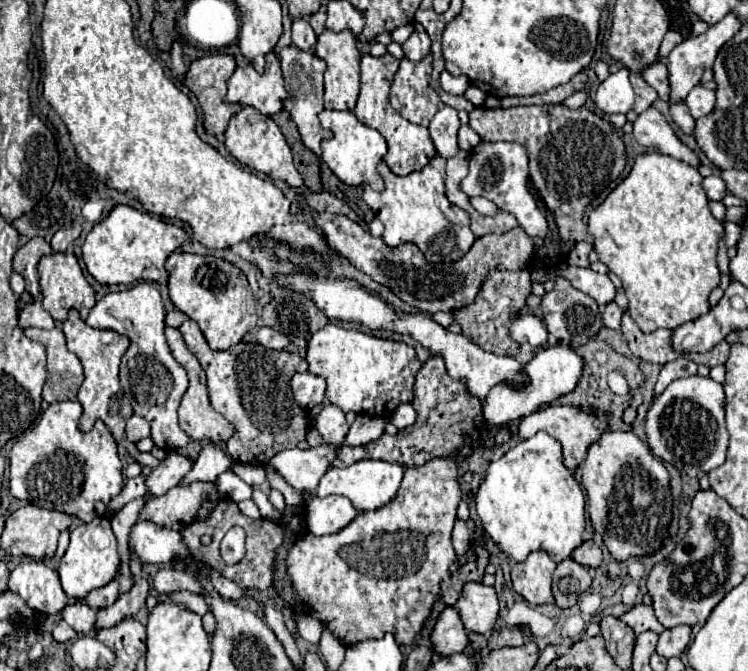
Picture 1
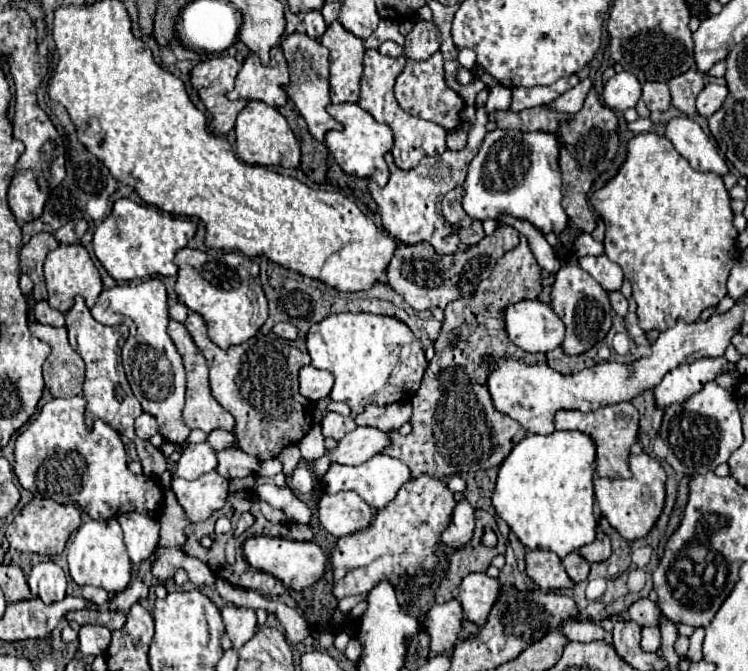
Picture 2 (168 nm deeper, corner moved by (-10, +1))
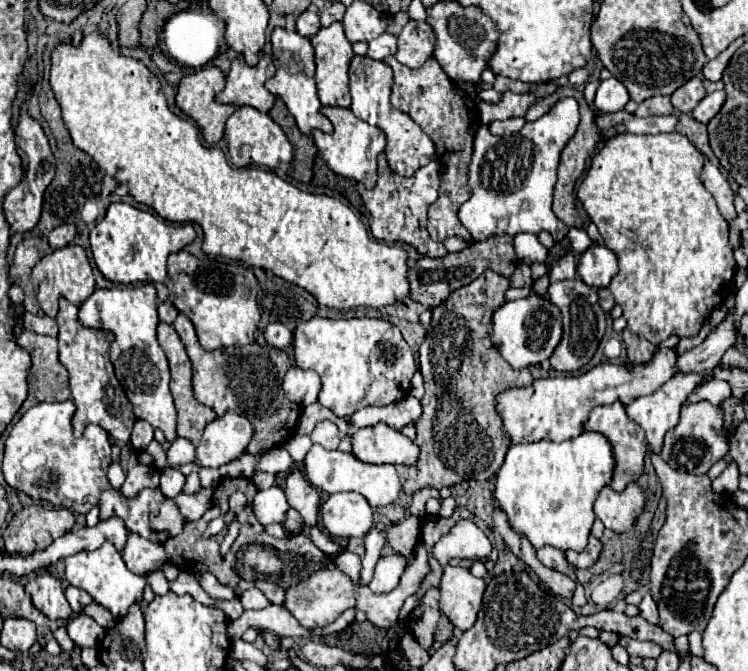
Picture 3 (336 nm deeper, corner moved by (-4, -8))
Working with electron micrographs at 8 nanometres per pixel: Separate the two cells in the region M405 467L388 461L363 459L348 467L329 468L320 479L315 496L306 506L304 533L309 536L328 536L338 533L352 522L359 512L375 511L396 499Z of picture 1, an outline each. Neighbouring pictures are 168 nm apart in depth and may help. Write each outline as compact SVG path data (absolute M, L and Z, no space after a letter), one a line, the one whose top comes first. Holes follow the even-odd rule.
M363 459L348 467L329 468L325 476L320 479L315 496L323 498L330 495L343 495L359 512L380 510L396 499L404 473L405 467L398 463Z
M343 495L314 496L306 506L304 533L309 536L328 536L347 527L359 511Z

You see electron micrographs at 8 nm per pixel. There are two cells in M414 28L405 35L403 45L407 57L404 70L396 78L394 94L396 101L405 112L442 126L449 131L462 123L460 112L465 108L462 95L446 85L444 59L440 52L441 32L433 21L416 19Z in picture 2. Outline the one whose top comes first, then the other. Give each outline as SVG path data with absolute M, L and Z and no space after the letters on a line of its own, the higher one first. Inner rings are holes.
M416 19L414 28L405 35L403 45L405 57L411 60L428 60L432 54L440 51L441 32L433 21Z
M440 51L432 54L428 60L416 61L407 58L404 70L396 78L394 86L396 101L405 112L442 126L449 131L462 123L460 112L465 108L462 95L446 85L444 59Z

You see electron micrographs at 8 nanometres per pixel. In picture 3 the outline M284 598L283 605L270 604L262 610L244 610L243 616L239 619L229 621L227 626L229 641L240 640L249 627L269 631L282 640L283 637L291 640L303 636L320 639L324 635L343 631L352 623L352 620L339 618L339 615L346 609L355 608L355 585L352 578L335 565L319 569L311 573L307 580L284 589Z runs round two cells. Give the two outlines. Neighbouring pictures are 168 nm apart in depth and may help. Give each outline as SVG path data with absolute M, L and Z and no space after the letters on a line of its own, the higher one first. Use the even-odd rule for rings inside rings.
M335 565L311 573L307 580L284 589L286 610L294 616L306 630L325 628L339 618L346 609L355 608L355 585L352 578Z
M270 604L262 610L244 610L243 616L235 621L229 621L227 626L227 636L230 642L235 642L242 638L242 634L249 627L258 628L259 631L269 631L280 637L288 637L291 640L294 637L312 636L320 639L324 635L345 630L350 626L352 620L338 618L334 623L325 628L306 630L300 622L290 614L283 605L275 606Z

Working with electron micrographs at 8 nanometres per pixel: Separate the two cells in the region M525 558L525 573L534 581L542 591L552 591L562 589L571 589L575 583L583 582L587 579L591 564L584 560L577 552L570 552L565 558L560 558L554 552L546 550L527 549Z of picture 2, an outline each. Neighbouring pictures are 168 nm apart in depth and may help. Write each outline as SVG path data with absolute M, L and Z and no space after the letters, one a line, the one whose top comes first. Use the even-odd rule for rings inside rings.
M527 549L525 573L542 591L571 589L575 582L568 576L561 558L554 552Z
M578 551L570 552L565 558L561 558L561 562L573 582L579 583L587 579L591 564L584 560Z

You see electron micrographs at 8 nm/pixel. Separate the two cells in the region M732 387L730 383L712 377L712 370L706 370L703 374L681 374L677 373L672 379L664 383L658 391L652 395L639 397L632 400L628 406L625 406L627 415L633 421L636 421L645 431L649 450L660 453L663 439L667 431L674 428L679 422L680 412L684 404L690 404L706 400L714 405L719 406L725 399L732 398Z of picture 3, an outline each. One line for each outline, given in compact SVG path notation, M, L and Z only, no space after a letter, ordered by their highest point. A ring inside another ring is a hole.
M706 370L703 374L681 374L677 373L672 379L664 383L658 391L652 393L652 395L646 395L639 397L639 399L632 400L628 406L625 406L627 415L633 421L636 421L642 429L645 431L645 437L647 444L649 444L649 450L660 453L663 444L663 439L667 431L674 428L679 422L680 412L688 400L688 396L696 393L700 387L703 387L708 381L711 381L712 370Z
M713 378L708 381L703 387L700 387L696 393L688 396L685 404L706 400L714 405L719 406L725 399L732 398L732 387L730 383Z

